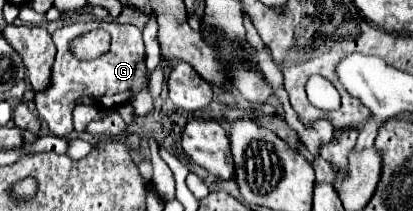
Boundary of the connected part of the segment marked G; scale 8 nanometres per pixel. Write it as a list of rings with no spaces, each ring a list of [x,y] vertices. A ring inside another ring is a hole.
[[[73,22],[57,28],[53,32],[53,42],[57,46],[55,64],[51,68],[49,86],[41,92],[35,92],[33,104],[39,108],[39,116],[47,122],[49,130],[55,136],[67,138],[73,132],[73,108],[77,106],[79,98],[111,98],[119,94],[127,94],[127,100],[137,96],[149,82],[147,68],[145,68],[145,42],[141,30],[133,24],[119,24],[119,22]],[[103,28],[111,34],[111,48],[107,54],[95,60],[77,60],[69,52],[69,40],[81,36],[87,30]]]

